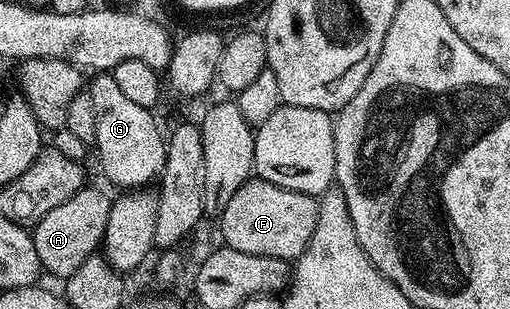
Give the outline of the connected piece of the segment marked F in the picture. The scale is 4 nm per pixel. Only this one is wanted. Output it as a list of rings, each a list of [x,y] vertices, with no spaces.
[[[252,176],[228,200],[220,216],[222,238],[227,247],[252,256],[297,260],[310,247],[316,232],[319,199],[313,194],[285,190],[268,180]]]

